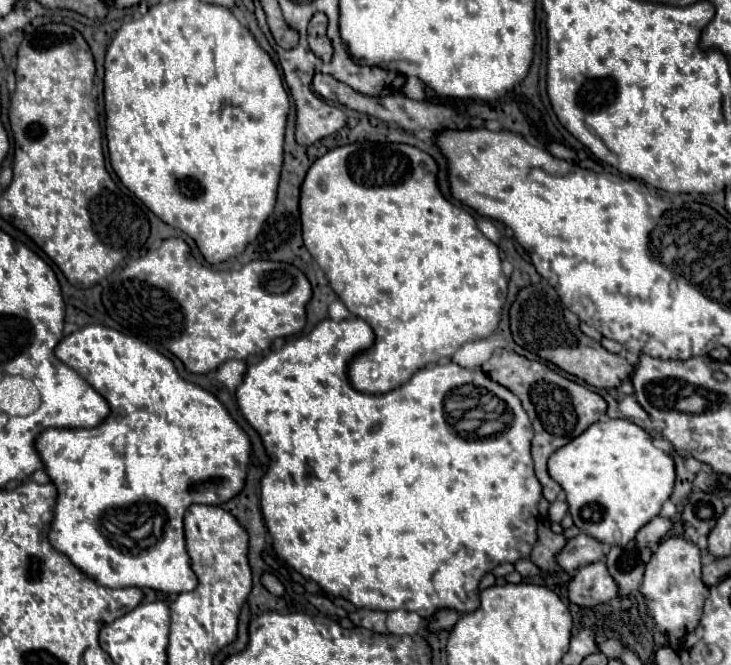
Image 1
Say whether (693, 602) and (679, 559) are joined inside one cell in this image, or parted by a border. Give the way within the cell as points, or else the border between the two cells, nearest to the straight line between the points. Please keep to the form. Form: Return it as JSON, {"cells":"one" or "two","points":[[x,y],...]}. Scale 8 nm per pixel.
{"cells":"one","points":[[679,581]]}

